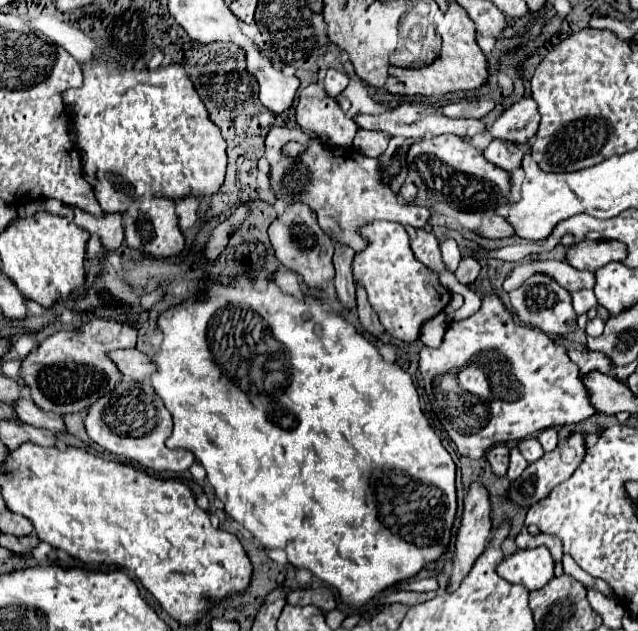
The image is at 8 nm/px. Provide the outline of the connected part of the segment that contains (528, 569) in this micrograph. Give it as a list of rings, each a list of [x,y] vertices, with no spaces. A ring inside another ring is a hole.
[[[546,546],[516,550],[500,562],[496,572],[512,584],[522,584],[528,590],[540,590],[554,578],[554,560]]]

